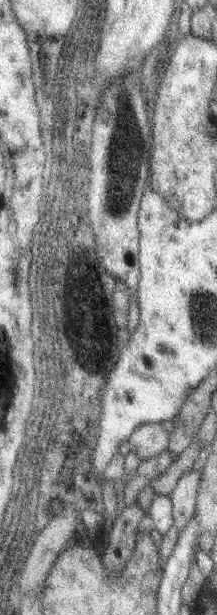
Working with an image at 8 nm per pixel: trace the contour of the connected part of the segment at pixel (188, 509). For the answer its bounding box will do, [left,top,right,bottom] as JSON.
[167,469,200,531]

